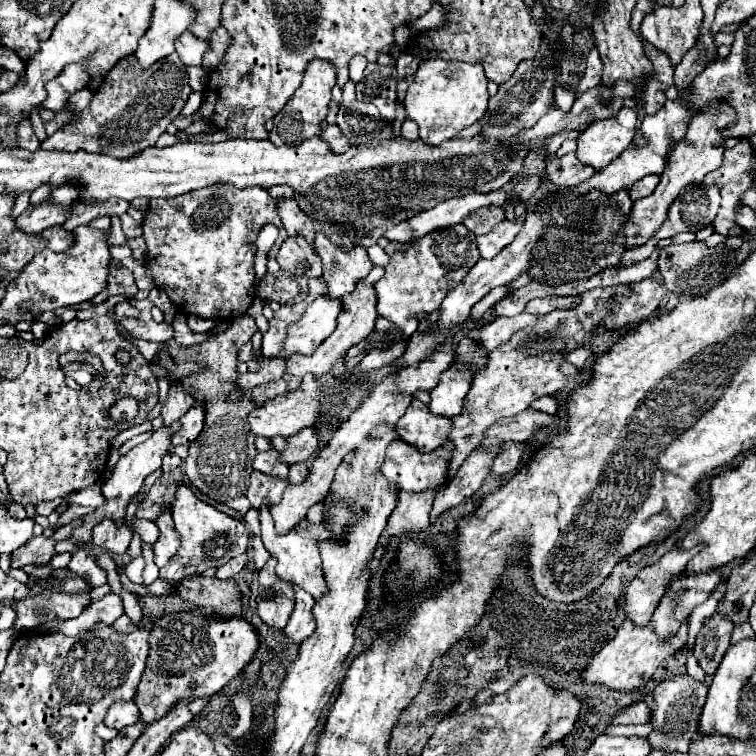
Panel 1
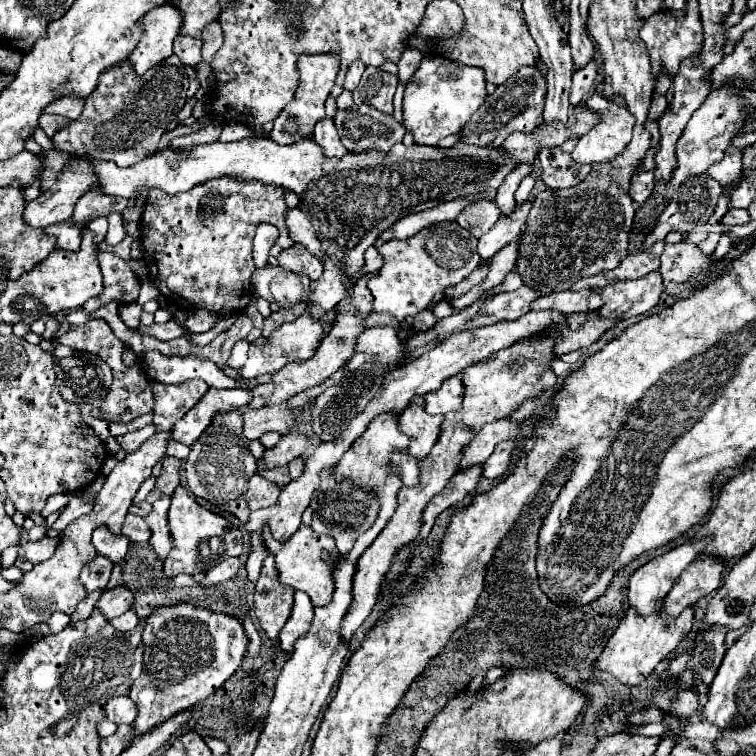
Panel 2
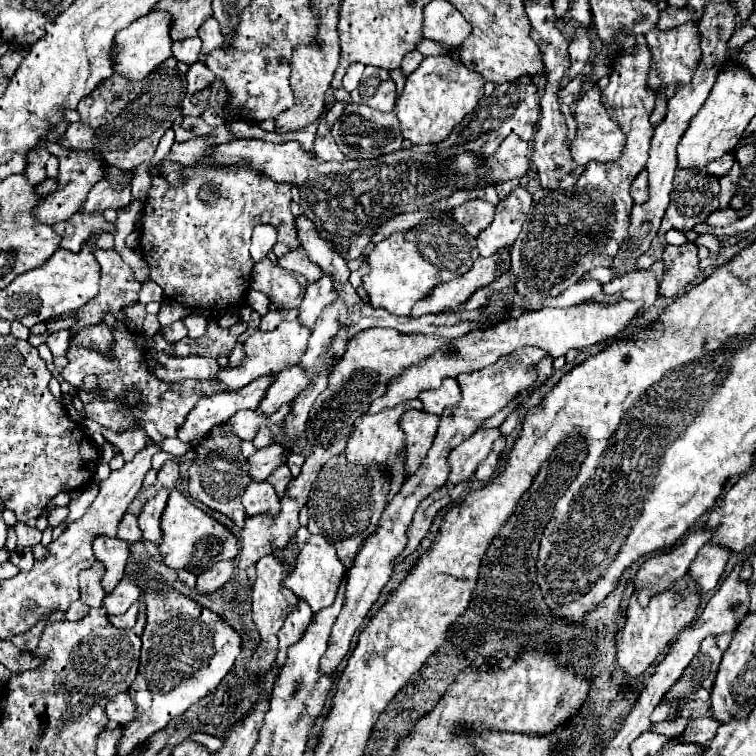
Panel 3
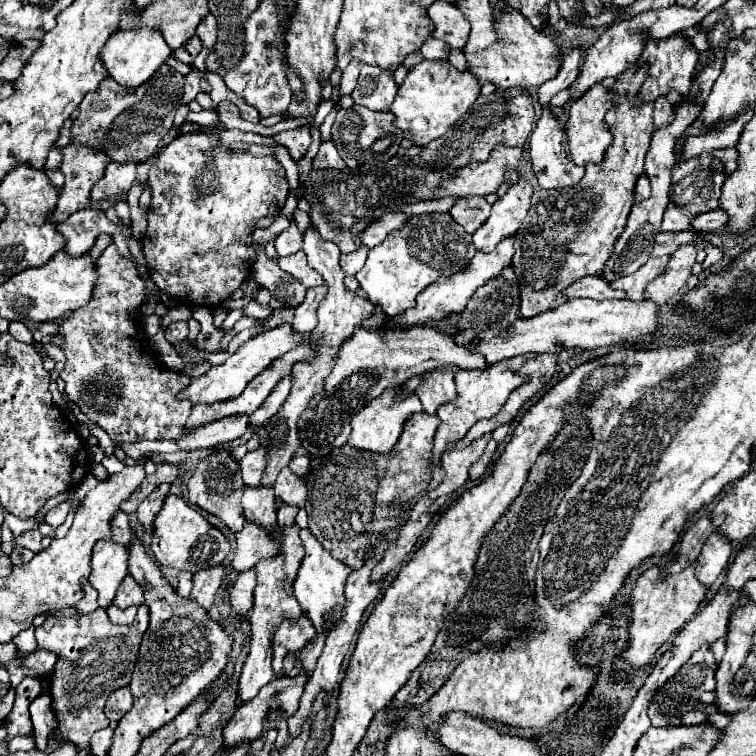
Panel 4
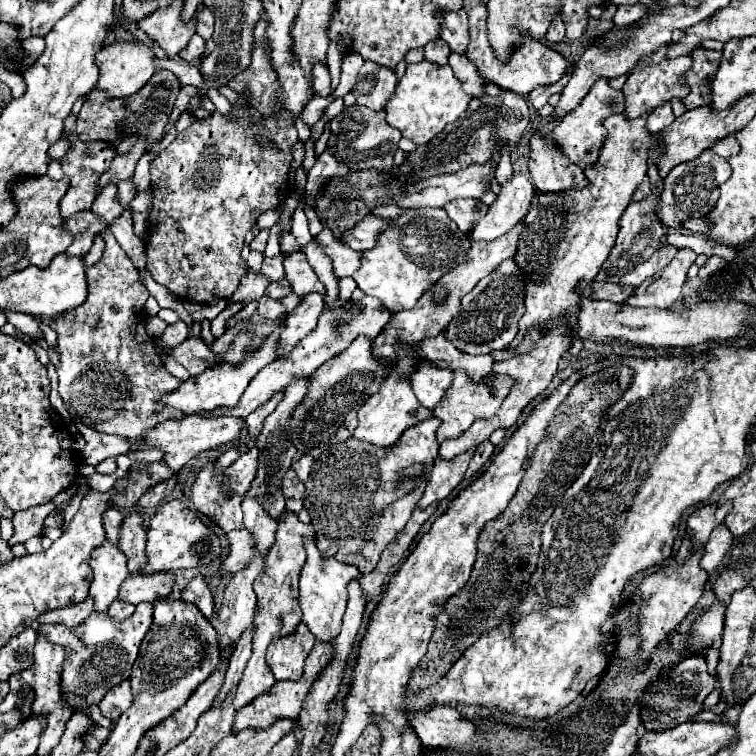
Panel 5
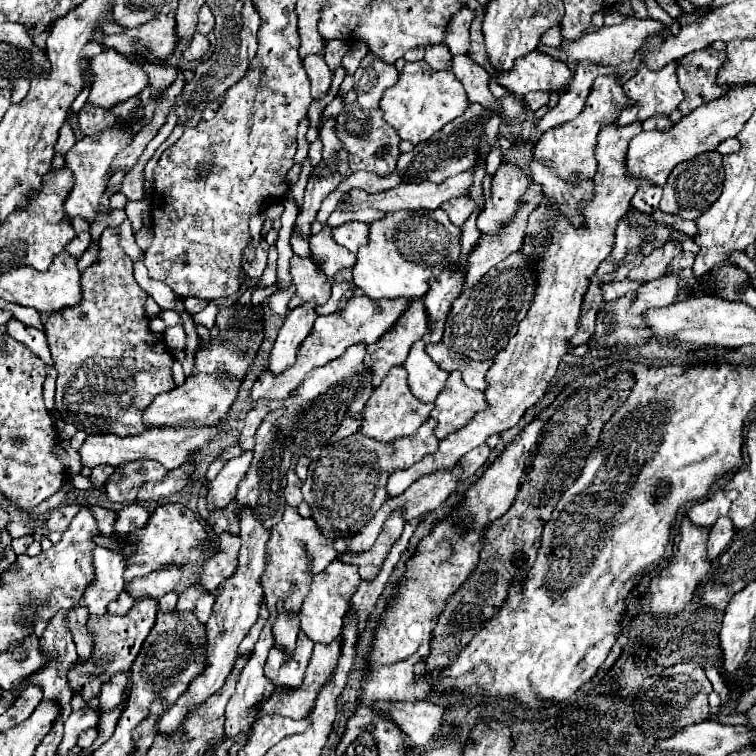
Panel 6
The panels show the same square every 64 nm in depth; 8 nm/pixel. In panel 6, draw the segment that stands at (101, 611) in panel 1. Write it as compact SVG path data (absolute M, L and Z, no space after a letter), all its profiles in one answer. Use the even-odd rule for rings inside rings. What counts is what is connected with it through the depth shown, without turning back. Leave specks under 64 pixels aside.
M172 564L172 566L168 566L168 568L162 568L162 570L150 572L148 576L142 576L142 578L132 580L132 582L126 586L126 590L128 590L134 598L150 596L150 598L160 600L164 594L168 594L168 592L172 592L172 590L176 588L176 584L180 582L180 576L182 576L180 564Z

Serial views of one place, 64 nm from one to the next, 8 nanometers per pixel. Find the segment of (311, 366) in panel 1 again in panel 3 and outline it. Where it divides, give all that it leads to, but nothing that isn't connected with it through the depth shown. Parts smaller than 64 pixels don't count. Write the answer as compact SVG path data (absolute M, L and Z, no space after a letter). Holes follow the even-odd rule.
M298 366L284 368L284 372L278 372L264 400L260 402L258 412L264 412L264 416L274 414L282 404L288 404L296 394L304 390L304 380L306 372L302 372Z

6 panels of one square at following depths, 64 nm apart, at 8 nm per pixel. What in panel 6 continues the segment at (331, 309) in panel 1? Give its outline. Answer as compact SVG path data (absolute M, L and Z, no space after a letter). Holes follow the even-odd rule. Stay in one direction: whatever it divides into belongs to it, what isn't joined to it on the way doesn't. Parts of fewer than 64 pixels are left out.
M228 372L216 374L192 374L186 382L170 392L164 392L152 400L148 412L144 412L146 428L176 428L192 424L218 424L230 410L230 404L236 400L242 380L230 376Z

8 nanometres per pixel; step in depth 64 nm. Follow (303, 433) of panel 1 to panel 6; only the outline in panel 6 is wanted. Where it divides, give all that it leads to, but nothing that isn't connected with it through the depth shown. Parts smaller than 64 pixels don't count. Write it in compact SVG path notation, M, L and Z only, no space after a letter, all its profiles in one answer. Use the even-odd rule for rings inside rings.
M244 452L242 456L230 460L220 470L220 474L208 482L208 508L220 510L234 500L236 486L246 476L250 462L252 462L252 452Z

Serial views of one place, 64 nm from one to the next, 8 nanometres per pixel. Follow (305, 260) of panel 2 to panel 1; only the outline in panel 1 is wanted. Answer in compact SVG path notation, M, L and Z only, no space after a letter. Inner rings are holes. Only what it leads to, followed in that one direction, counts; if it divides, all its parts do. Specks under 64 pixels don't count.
M300 236L286 238L286 242L278 250L276 260L278 260L280 268L290 272L292 276L308 276L308 278L322 276L320 256Z

